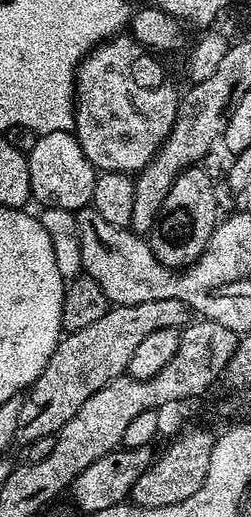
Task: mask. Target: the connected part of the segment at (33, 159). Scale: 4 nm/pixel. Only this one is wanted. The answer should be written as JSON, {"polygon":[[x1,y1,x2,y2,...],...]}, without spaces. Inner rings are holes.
{"polygon":[[61,129,60,131,41,134,36,147,32,147,32,151,26,154,26,162,28,163,30,195,35,202,39,201,39,206,47,209,60,207,61,209,69,209,71,211,82,211,93,202,96,170,94,164,84,155,78,138,73,132]]}

